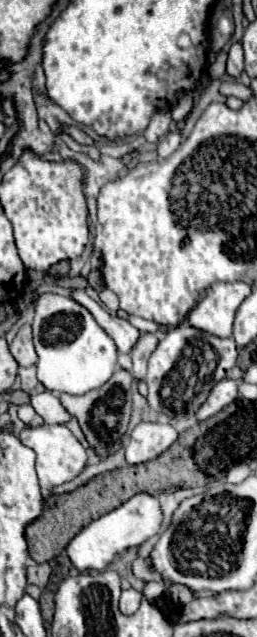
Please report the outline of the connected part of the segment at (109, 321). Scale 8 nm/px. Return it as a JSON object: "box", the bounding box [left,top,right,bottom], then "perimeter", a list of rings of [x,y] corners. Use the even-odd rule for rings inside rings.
{"box":[73,290,141,352],"perimeter":[[[73,290],[73,298],[81,302],[95,316],[99,326],[115,340],[119,352],[131,352],[131,348],[137,344],[141,336],[141,332],[135,326],[131,326],[127,320],[119,316],[111,316],[105,308],[101,308],[95,300],[91,300],[83,290]]]}

